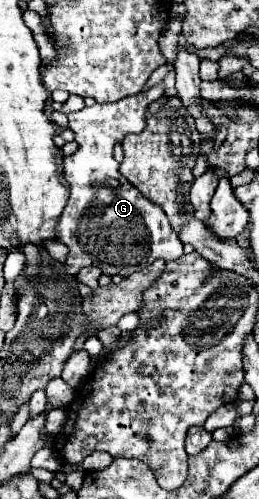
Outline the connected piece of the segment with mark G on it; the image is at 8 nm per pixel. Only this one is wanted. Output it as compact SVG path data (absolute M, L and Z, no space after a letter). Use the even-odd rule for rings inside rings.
M158 83L150 91L118 103L94 103L92 107L68 115L70 129L76 133L76 143L80 145L74 155L64 157L64 177L70 183L72 195L56 225L58 241L70 249L66 259L68 275L76 275L82 267L92 265L104 275L128 277L156 259L178 259L182 255L182 241L170 229L168 217L118 173L118 163L112 155L114 145L124 141L128 133L140 133L144 129L146 107L150 101L162 97L164 91L164 83ZM108 229L112 235L106 235ZM106 243L114 249L106 249Z

